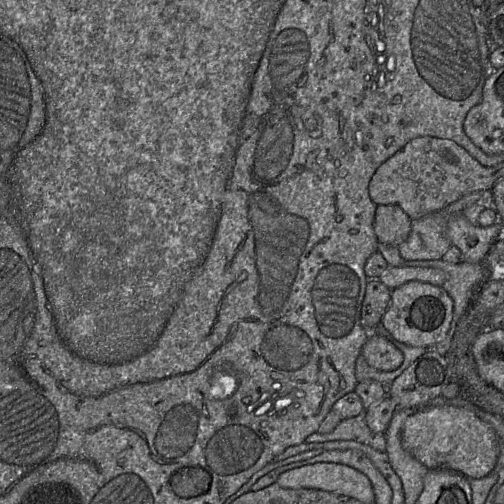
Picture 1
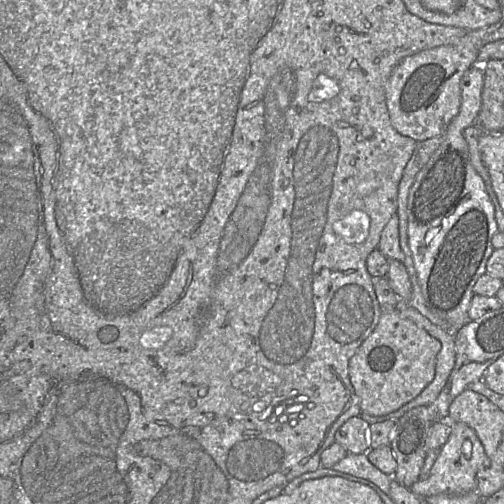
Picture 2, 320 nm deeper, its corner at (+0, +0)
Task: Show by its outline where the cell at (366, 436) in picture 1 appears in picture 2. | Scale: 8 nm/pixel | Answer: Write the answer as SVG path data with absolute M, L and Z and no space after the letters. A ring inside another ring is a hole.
M348 453L342 460L333 466L334 470L369 480L389 495L390 483L393 477L376 468L366 454Z

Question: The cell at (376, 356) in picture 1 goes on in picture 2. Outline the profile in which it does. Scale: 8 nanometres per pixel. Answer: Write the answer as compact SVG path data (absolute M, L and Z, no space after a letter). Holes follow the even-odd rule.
M398 310L383 311L374 330L349 360L349 379L359 398L361 412L371 416L387 415L415 399L434 379L440 349L441 343L436 338L402 316Z

